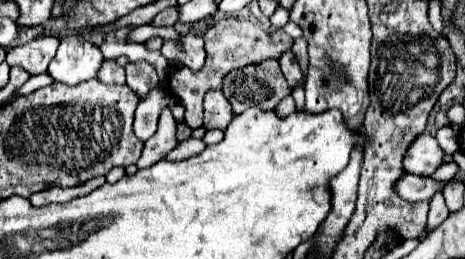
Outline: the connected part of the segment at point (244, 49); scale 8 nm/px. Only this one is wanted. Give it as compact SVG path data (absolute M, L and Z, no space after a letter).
M223 18L223 20L215 22L203 34L203 38L205 38L205 52L207 52L203 68L199 72L191 72L187 66L169 68L169 76L167 76L169 90L185 106L184 122L189 124L191 130L203 126L203 96L209 90L221 90L225 72L243 68L247 64L259 64L259 62L271 60L271 58L277 60L279 56L283 56L283 52L291 50L291 36L287 36L283 30L275 30L273 34L269 34L261 26L251 24L247 20L237 20L237 18Z

